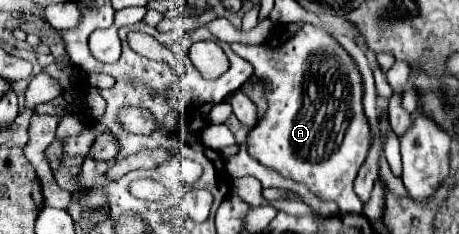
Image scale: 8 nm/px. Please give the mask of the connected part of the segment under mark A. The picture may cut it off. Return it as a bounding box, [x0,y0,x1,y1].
[230,22,374,214]

